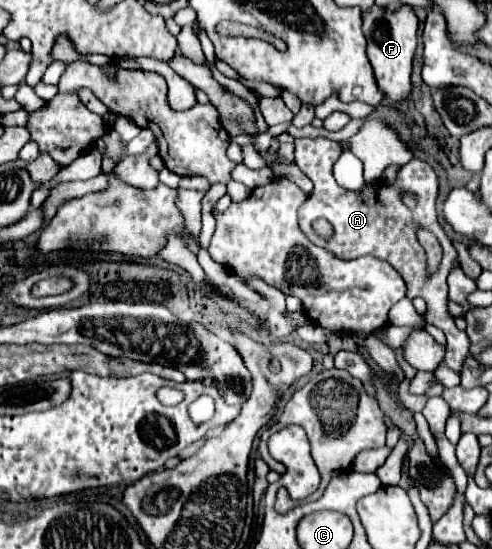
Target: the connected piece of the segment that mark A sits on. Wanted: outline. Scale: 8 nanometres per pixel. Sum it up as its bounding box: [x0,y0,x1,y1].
[295,137,469,373]

